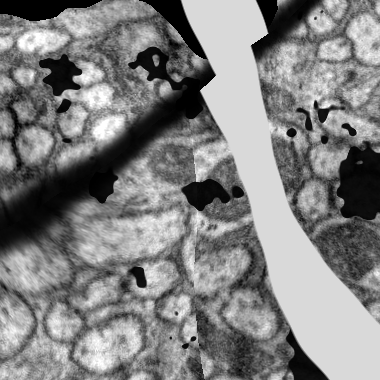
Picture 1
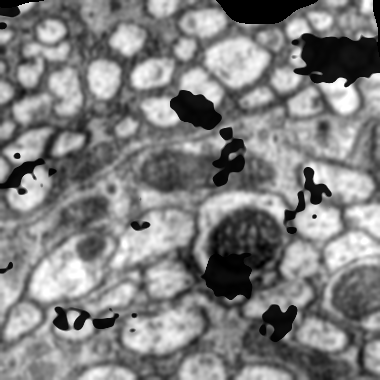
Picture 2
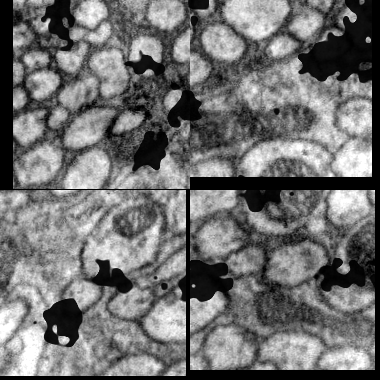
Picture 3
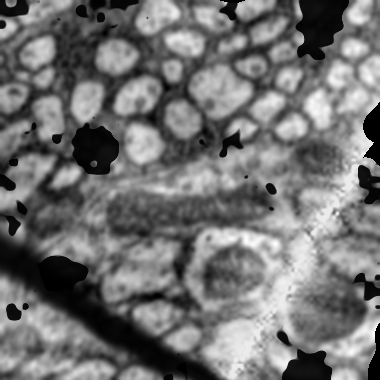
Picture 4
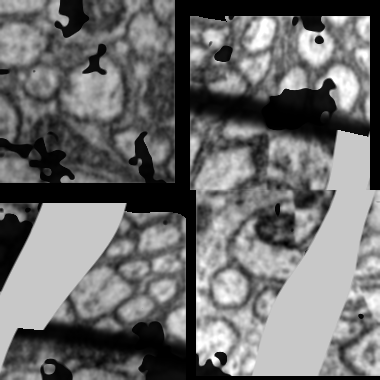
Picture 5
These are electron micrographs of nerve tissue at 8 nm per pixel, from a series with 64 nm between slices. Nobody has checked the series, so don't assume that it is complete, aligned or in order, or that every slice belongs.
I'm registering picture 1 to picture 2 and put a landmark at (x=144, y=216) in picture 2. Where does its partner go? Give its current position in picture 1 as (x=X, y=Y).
(x=147, y=210)

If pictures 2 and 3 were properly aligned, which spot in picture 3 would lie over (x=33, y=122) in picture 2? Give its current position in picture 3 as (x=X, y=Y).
(x=79, y=109)

